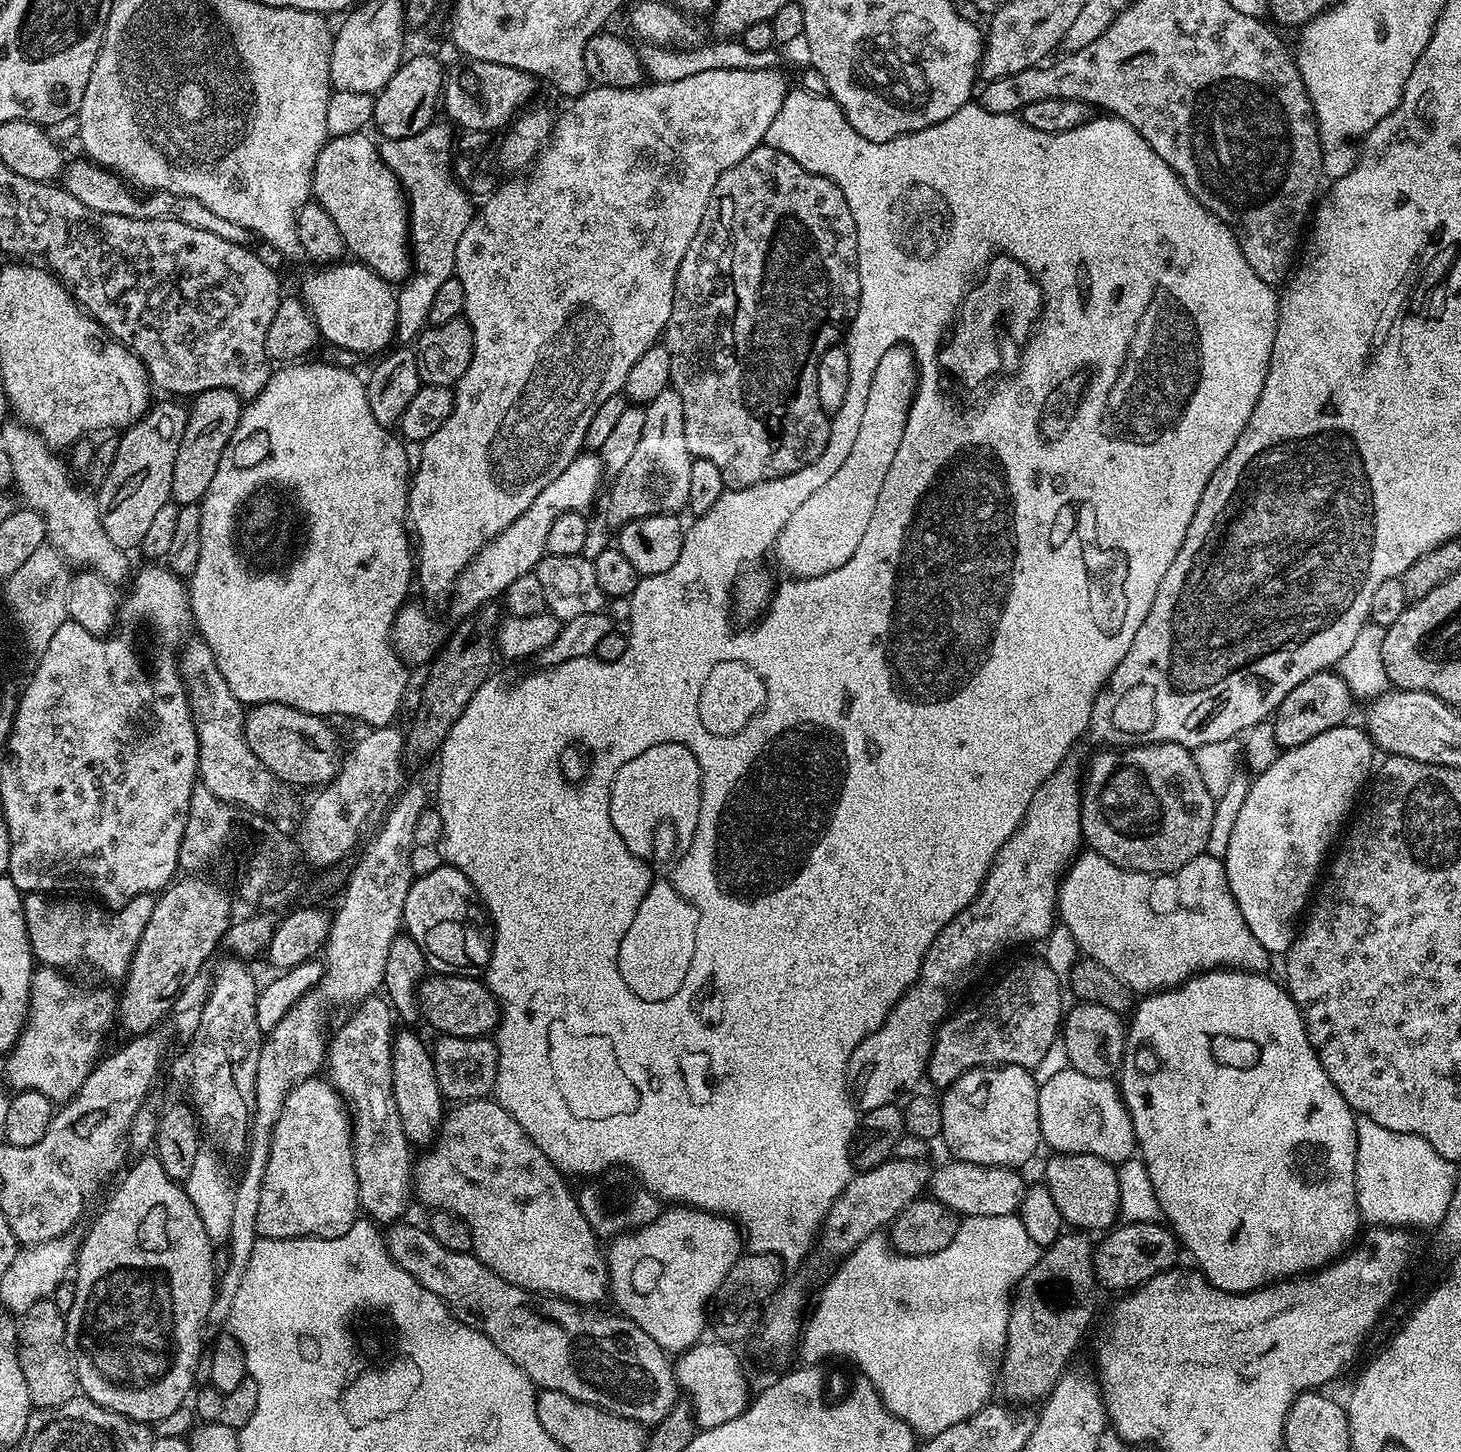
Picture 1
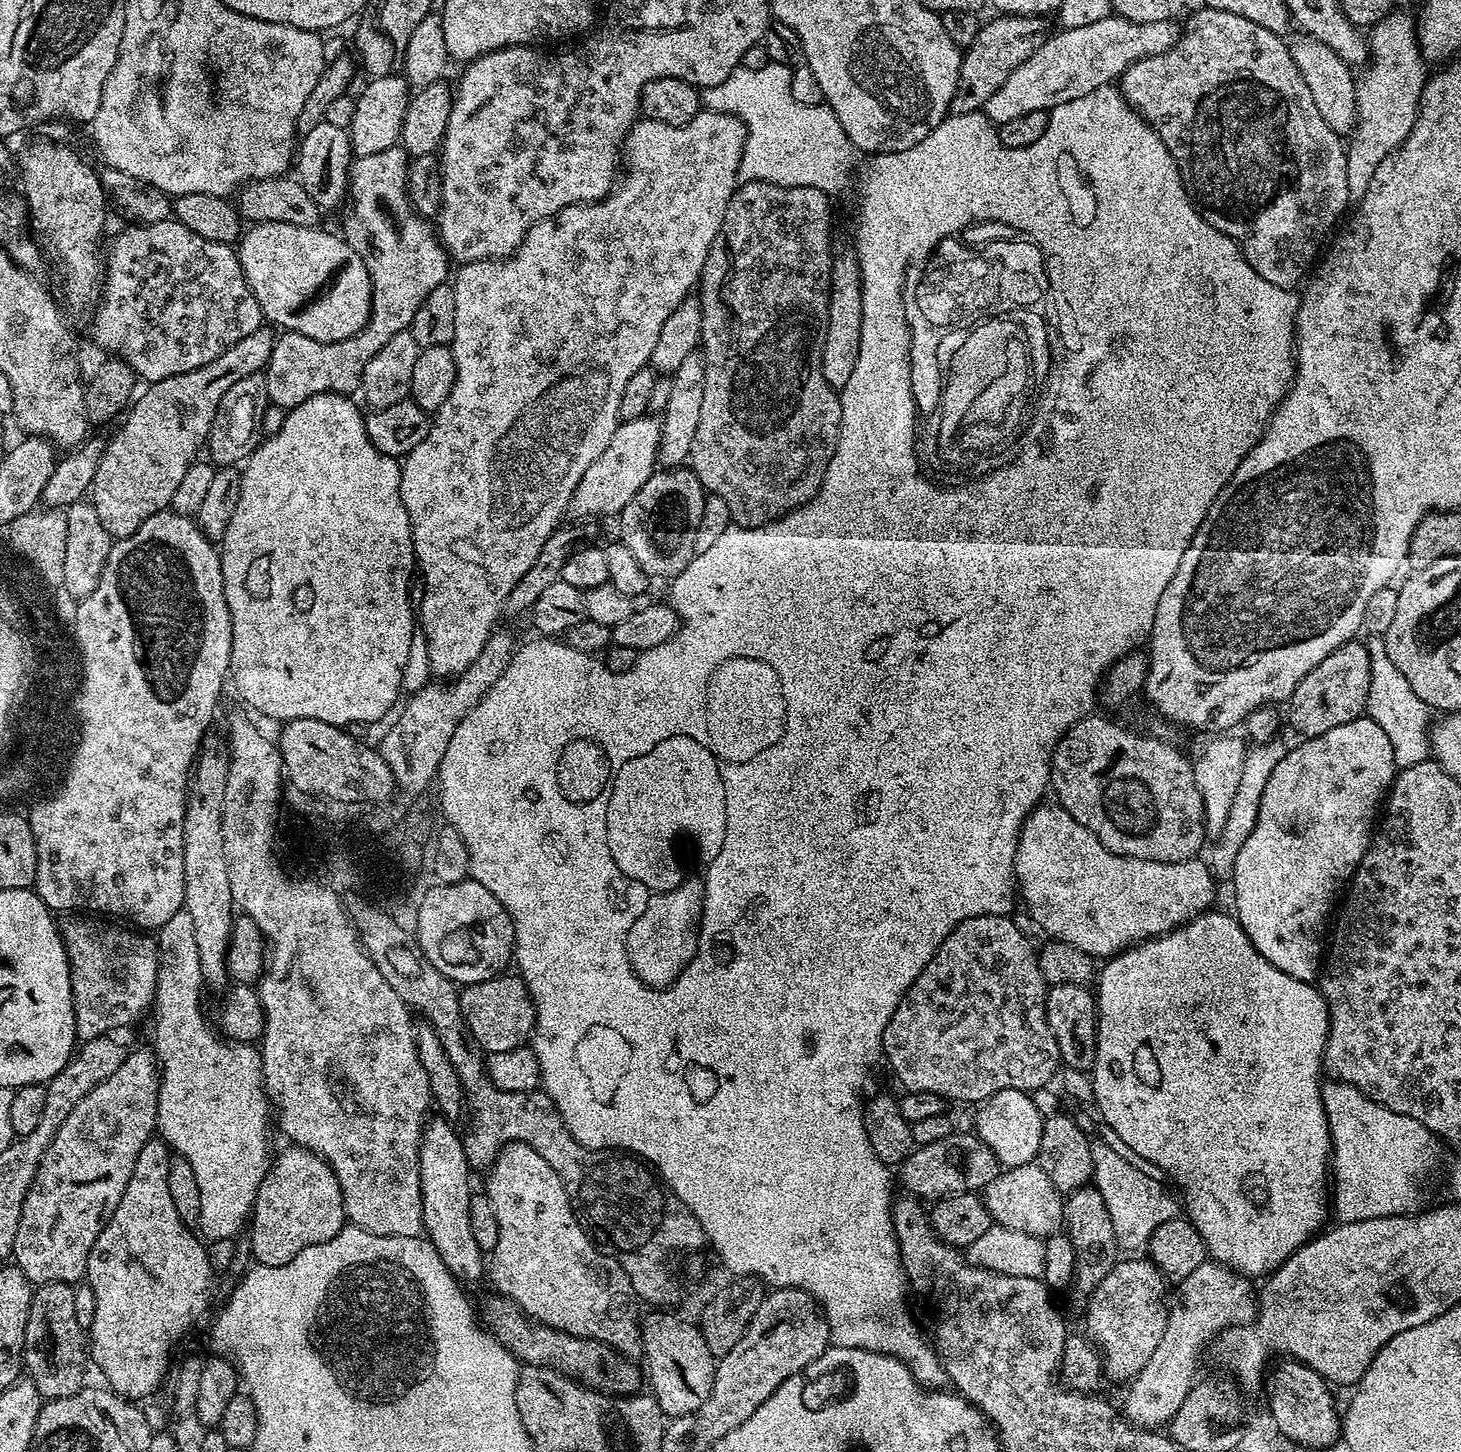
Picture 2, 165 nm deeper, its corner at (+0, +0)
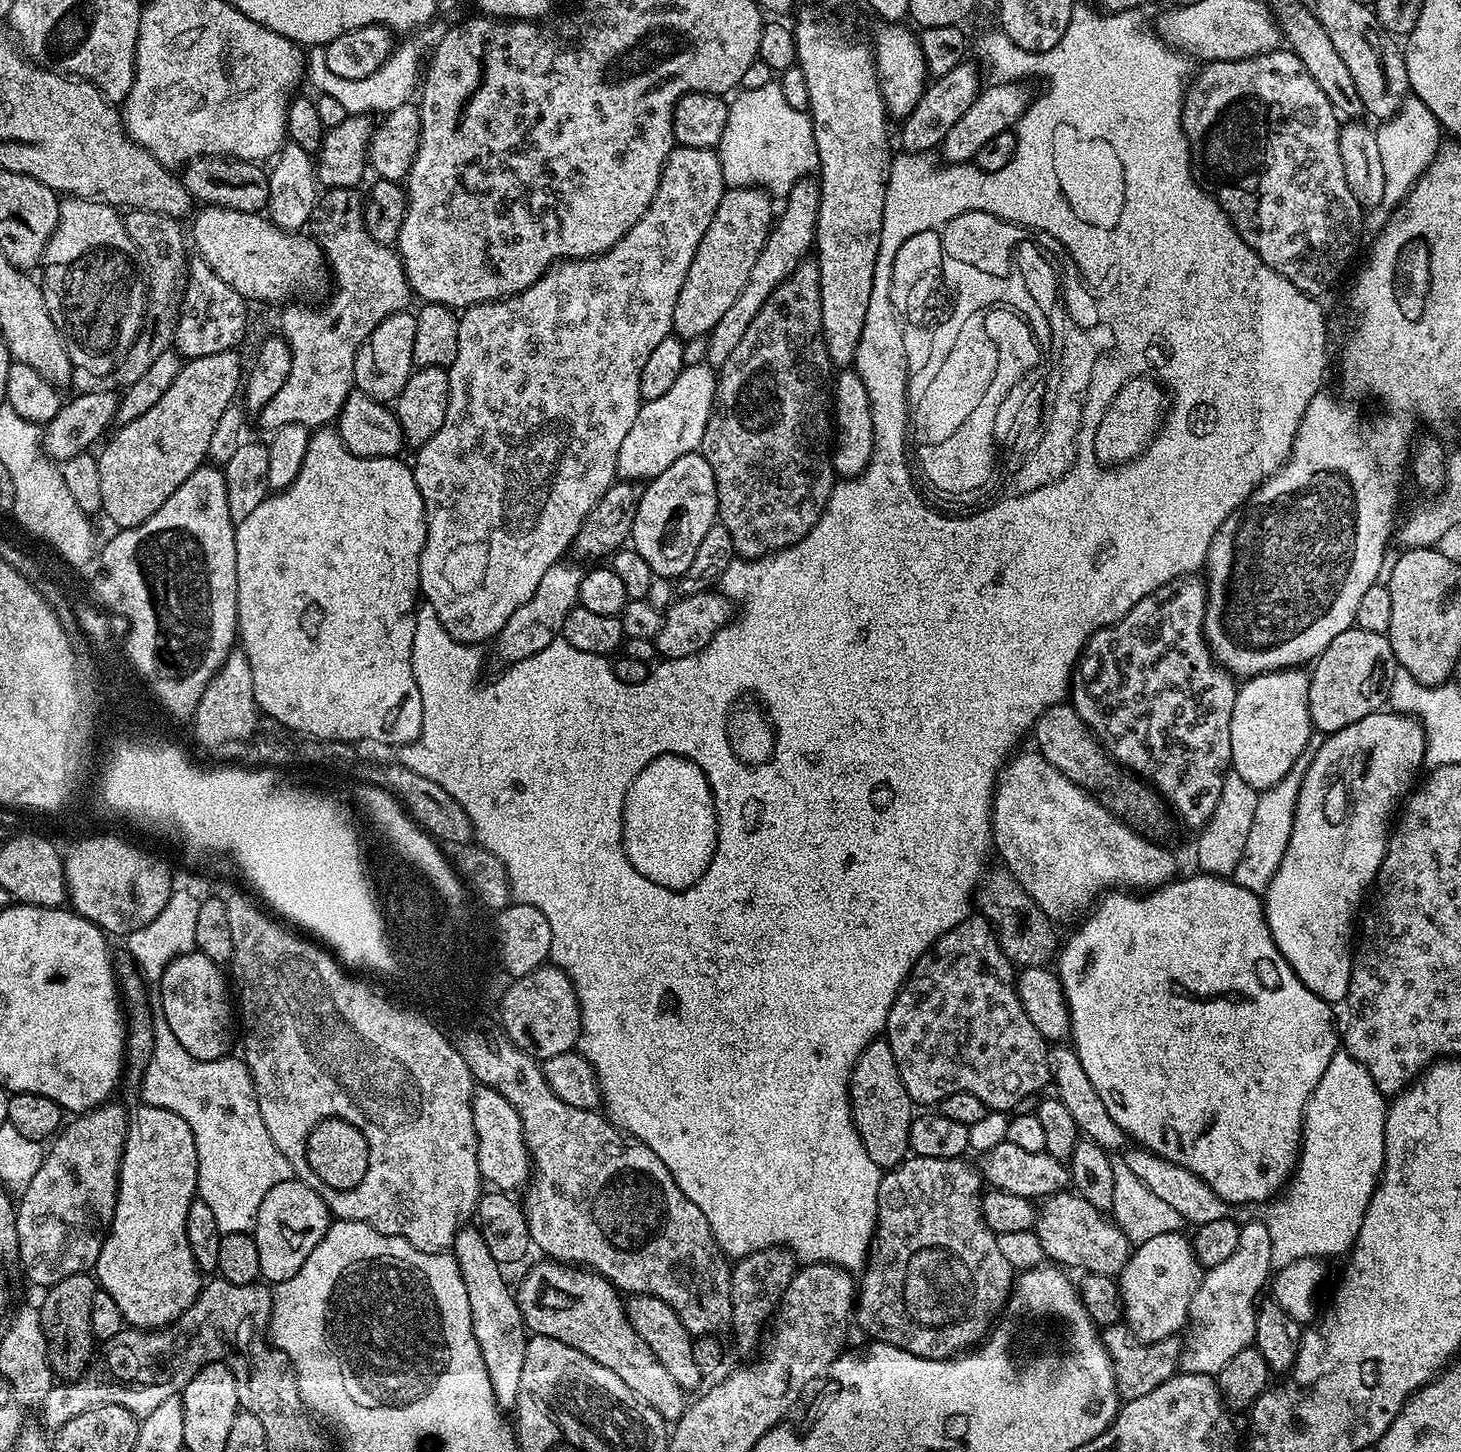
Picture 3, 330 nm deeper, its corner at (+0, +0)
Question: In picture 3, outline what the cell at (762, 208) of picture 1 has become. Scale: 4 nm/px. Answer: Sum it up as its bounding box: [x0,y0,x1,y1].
[698,258,834,560]

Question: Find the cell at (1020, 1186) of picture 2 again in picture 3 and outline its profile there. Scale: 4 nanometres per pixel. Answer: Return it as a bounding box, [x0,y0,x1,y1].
[1034,1190,1130,1278]

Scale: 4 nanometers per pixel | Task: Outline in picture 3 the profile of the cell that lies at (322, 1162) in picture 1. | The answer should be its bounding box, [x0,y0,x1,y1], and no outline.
[254,1178,330,1286]

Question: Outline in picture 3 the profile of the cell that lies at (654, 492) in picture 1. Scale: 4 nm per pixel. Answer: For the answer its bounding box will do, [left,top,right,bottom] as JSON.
[707,178,820,370]

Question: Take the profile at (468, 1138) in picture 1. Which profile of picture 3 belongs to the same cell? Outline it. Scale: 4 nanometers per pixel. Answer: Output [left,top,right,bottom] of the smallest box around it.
[515,1264,686,1422]

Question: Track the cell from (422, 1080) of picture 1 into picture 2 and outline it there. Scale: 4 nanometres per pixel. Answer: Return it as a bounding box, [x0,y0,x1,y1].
[420,1119,486,1285]

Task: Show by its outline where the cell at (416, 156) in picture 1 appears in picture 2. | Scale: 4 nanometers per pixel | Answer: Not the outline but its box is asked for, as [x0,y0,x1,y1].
[266,146,450,410]

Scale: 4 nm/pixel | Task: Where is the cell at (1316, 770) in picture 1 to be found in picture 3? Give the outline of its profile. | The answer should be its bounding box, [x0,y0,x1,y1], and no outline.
[1262,710,1426,1006]

